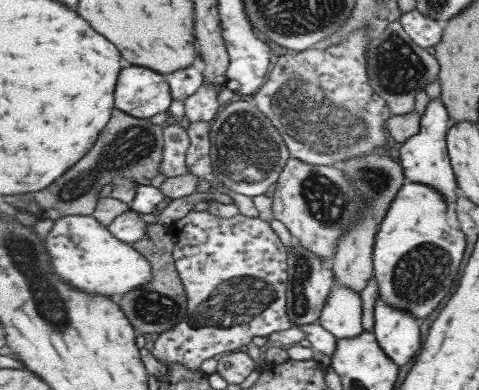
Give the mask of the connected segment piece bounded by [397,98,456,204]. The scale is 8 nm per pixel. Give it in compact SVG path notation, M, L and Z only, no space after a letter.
M440 98L428 100L423 114L419 117L418 131L407 138L397 152L398 164L403 168L403 176L409 182L425 184L433 190L437 190L446 204L455 203L455 177L448 160L445 134L449 127L449 120L443 102Z

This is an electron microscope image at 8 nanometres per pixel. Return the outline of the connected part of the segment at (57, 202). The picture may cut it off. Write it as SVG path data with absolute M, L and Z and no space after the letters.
M117 109L113 112L111 122L107 124L107 128L103 128L103 132L101 132L101 136L99 136L99 142L93 146L93 148L97 148L97 150L93 152L93 148L91 148L91 152L89 152L79 164L75 164L75 166L67 172L67 174L71 174L71 176L61 176L57 182L54 182L51 186L47 186L47 188L43 188L43 190L39 190L39 192L17 194L17 196L5 196L5 202L13 204L19 211L28 211L33 214L37 220L47 220L47 218L49 218L52 221L56 221L57 219L71 215L93 215L99 204L99 194L101 194L103 186L111 184L113 178L127 177L140 185L149 185L153 182L153 178L161 176L161 164L163 164L164 160L164 141L163 125L153 124L149 119L137 118Z

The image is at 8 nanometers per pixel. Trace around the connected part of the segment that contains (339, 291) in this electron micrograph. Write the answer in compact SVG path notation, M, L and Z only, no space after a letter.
M338 284L333 286L316 322L331 333L336 340L353 338L363 331L361 311L363 308L361 308L360 293Z

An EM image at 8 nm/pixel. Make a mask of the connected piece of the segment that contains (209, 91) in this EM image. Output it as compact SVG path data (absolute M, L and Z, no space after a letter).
M203 84L201 88L185 101L185 116L190 122L212 122L224 107L219 104L218 92L215 84Z

